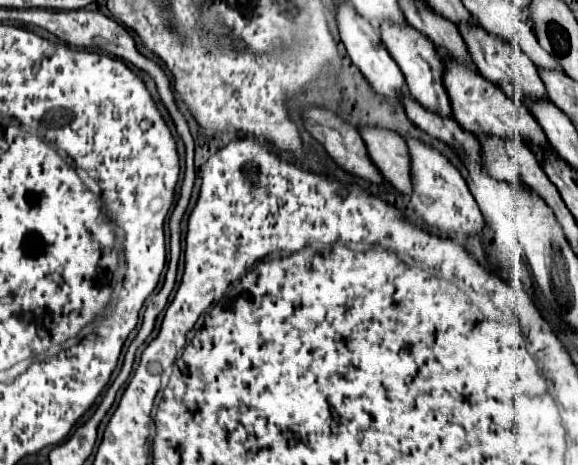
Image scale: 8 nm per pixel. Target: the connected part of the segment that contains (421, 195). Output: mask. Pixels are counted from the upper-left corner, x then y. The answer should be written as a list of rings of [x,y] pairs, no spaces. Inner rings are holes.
[[[404,136],[404,140],[406,140],[406,146],[410,146],[410,164],[412,164],[410,176],[414,184],[410,206],[418,212],[418,216],[430,228],[434,226],[442,234],[448,234],[448,236],[476,234],[484,226],[484,218],[458,168],[432,144],[426,144],[412,136]]]

